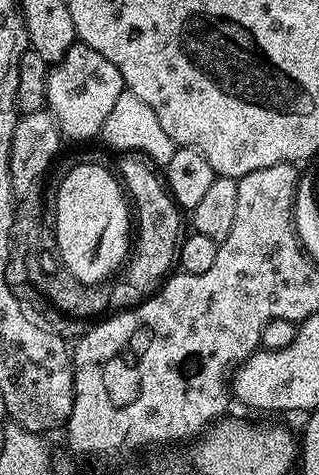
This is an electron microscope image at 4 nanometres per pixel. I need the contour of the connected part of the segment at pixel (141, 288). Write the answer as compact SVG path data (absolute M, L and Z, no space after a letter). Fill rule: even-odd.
M122 152L116 158L118 159L117 168L115 167L116 175L135 213L135 235L131 240L129 255L119 275L112 281L114 284L109 296L107 292L107 300L114 309L124 310L135 308L149 299L174 271L183 239L183 231L181 232L183 210L169 193L162 169L150 156L142 152ZM161 260L165 260L165 264L161 264Z

